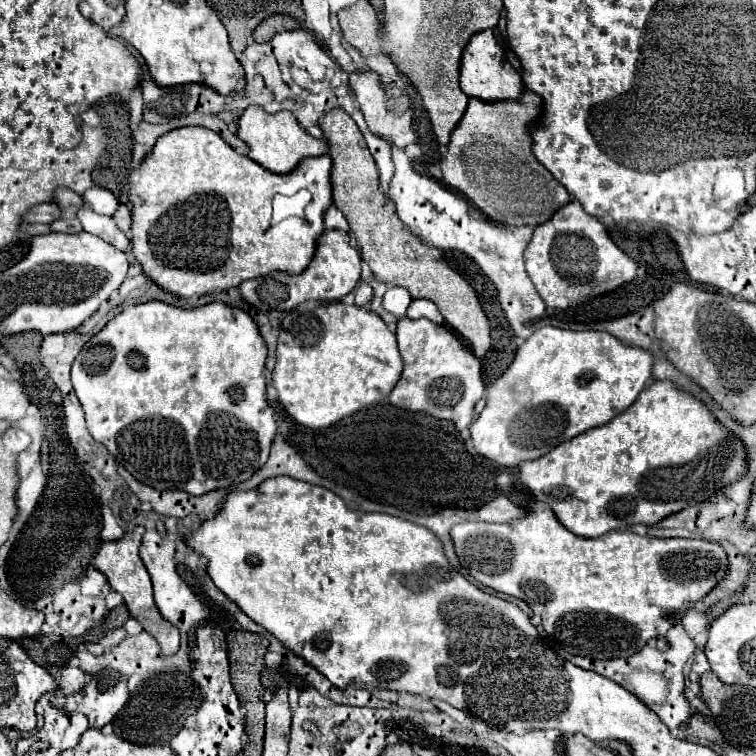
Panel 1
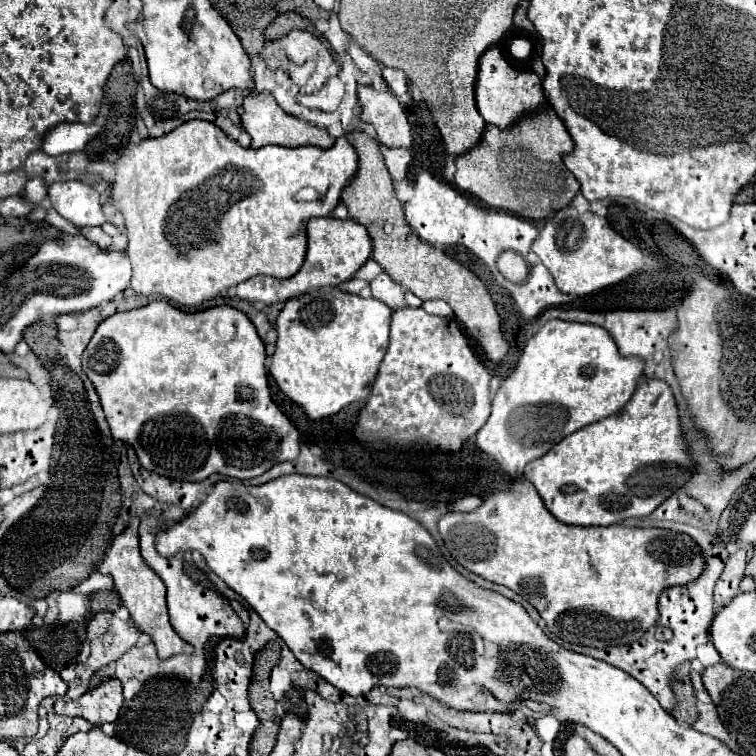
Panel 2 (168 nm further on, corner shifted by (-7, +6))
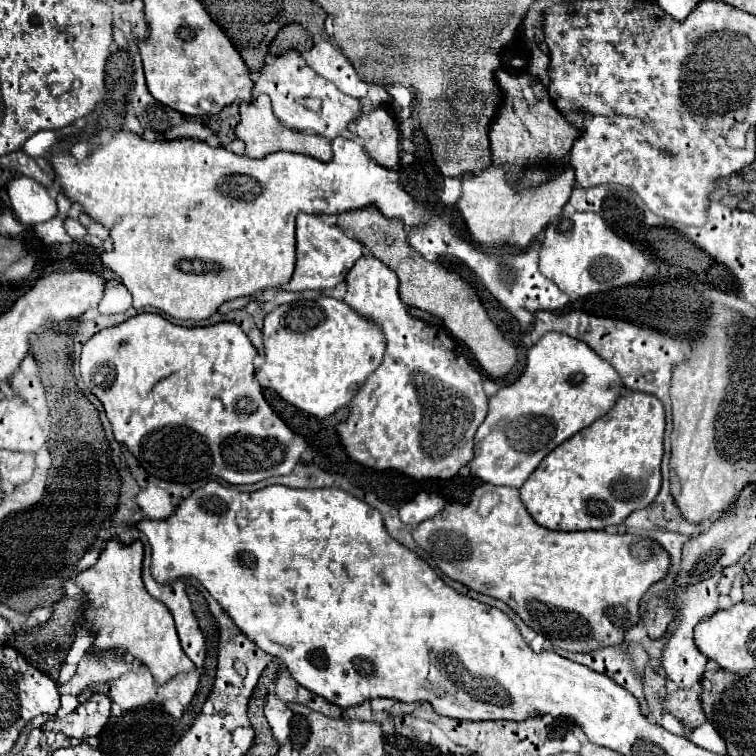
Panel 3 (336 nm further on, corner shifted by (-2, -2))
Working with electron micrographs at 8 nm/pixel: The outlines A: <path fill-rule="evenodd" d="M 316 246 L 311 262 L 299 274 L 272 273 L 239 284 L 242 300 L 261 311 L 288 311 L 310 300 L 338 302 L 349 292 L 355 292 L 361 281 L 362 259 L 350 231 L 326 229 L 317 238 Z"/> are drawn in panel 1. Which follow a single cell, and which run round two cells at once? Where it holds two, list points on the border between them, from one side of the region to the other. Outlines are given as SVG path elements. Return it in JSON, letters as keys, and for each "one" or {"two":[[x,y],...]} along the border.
{"A":"one"}

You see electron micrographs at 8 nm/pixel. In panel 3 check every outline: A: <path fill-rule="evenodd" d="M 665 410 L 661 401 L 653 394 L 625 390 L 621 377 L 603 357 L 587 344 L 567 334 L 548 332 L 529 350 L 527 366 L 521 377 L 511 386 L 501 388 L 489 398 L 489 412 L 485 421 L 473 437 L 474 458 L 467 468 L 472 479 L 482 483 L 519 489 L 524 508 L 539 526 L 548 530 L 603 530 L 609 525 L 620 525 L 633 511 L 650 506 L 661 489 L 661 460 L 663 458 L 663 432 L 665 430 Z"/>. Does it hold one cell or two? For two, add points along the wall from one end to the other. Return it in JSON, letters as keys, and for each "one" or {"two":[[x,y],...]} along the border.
{"A":{"two":[[624,389],[603,416],[557,445],[534,468],[519,488]]}}

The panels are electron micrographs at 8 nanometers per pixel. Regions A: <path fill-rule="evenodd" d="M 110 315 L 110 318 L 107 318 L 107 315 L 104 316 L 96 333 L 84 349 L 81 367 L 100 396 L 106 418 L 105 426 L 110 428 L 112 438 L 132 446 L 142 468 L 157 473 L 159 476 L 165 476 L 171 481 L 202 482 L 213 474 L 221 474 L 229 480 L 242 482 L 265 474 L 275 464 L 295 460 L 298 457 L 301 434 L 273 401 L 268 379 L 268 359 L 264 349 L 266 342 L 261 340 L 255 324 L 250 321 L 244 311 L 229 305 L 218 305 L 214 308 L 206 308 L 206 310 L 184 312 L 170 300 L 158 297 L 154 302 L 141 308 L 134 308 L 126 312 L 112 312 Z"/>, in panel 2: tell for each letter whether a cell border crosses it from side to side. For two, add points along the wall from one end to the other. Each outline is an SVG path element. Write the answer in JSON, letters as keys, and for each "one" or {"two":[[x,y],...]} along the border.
{"A":"one"}

